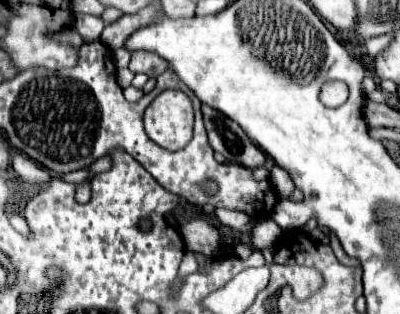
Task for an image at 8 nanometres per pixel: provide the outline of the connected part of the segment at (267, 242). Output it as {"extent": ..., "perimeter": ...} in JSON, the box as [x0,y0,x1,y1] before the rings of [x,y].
{"extent":[249,218,281,250],"perimeter":[[[271,218],[259,220],[259,224],[255,224],[255,228],[251,230],[251,240],[249,240],[251,248],[265,250],[277,242],[279,234],[281,234],[281,228]]]}

